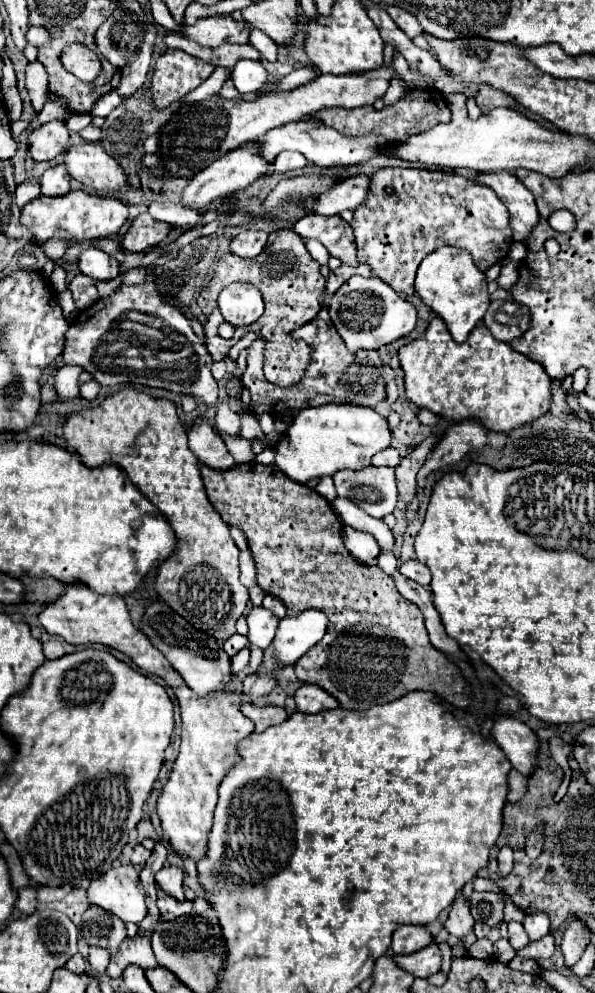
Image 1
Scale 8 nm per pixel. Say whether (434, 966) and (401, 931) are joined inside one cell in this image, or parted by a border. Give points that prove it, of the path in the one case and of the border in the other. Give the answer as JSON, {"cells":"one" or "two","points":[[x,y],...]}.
{"cells":"two","points":[[391,954],[413,954],[414,952],[419,952],[420,950],[427,948],[428,946],[430,946],[430,944],[433,944],[435,942]]}

